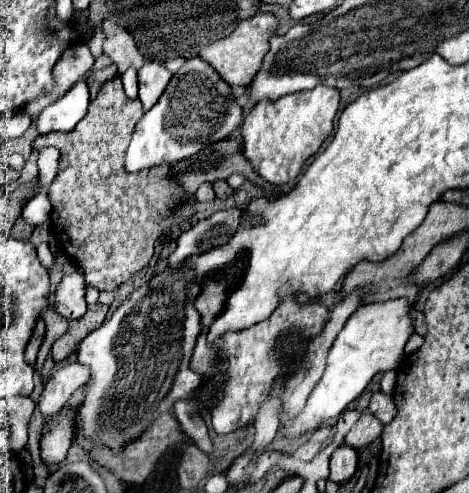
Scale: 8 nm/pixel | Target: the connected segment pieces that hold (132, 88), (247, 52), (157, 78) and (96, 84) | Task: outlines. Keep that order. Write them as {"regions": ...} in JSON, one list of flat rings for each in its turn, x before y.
{"regions":[[[129,69,121,75,123,79,123,89,125,89,125,95,127,97,137,97,137,69]],[[257,13,251,19,245,19,237,25,237,31,233,31,233,35,229,35,229,39,221,39,217,43,211,43,209,47,205,47,205,51,201,51,199,55,213,65,213,69,231,85,231,87,247,87,253,77,257,75,261,61,265,57,265,53,269,51,269,39,275,35,279,27,279,21,275,19,275,15,271,13]],[[145,61,145,65,139,69,139,99,145,111,157,103,171,77,173,73,169,73,161,63]],[[109,65,109,67,101,69,101,71,93,71,93,73,89,73,89,75,87,75,87,85,89,85,91,97,95,97,95,95,99,93,101,85,103,85,105,81,109,81,115,73,117,73,117,67,115,67,115,65]]]}

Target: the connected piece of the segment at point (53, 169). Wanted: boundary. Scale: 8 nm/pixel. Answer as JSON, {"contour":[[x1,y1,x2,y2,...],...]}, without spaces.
{"contour":[[47,147,45,151,41,151,39,155,39,187,37,193,45,193,47,187,53,183,55,175,57,175,57,167,59,167,59,153,55,151,55,147]]}

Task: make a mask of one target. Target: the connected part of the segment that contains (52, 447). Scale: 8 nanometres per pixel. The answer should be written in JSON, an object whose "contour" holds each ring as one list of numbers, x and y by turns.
{"contour":[[63,409,61,415,55,415,47,421,47,429,41,433,41,459,45,465,59,465,63,463,71,439,73,439,73,411]]}

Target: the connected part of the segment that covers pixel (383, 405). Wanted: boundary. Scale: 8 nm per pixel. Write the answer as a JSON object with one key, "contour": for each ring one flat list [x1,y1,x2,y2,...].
{"contour":[[375,393,371,397,371,405,369,405,369,413,375,415,381,423,389,423,393,419,393,415,397,413,397,407,395,407,395,401,391,395,385,395,385,393]]}

